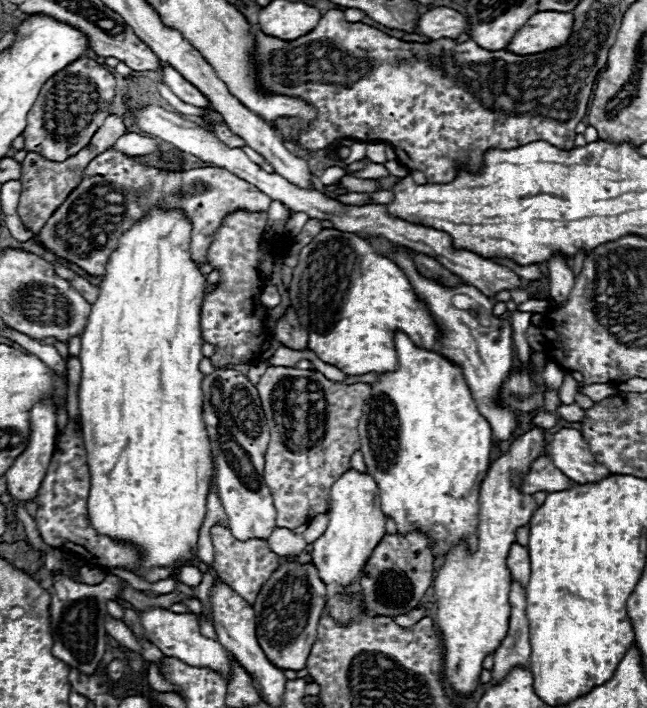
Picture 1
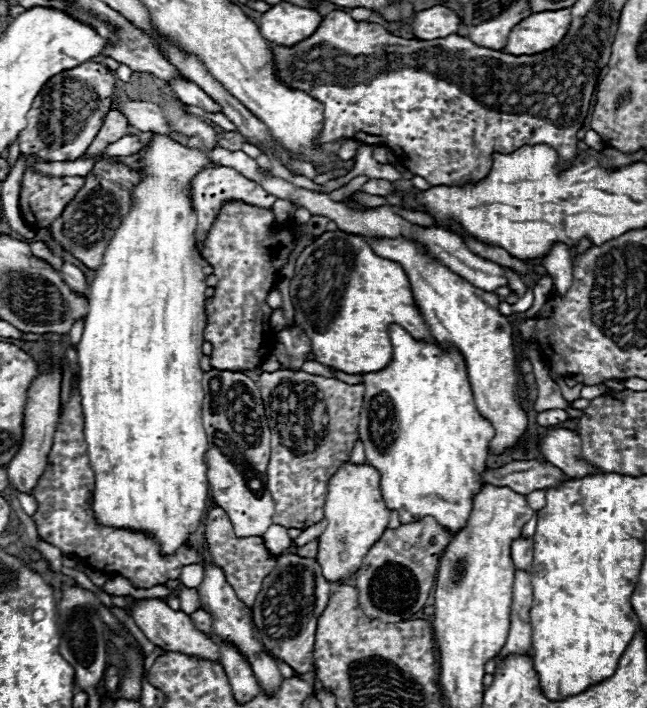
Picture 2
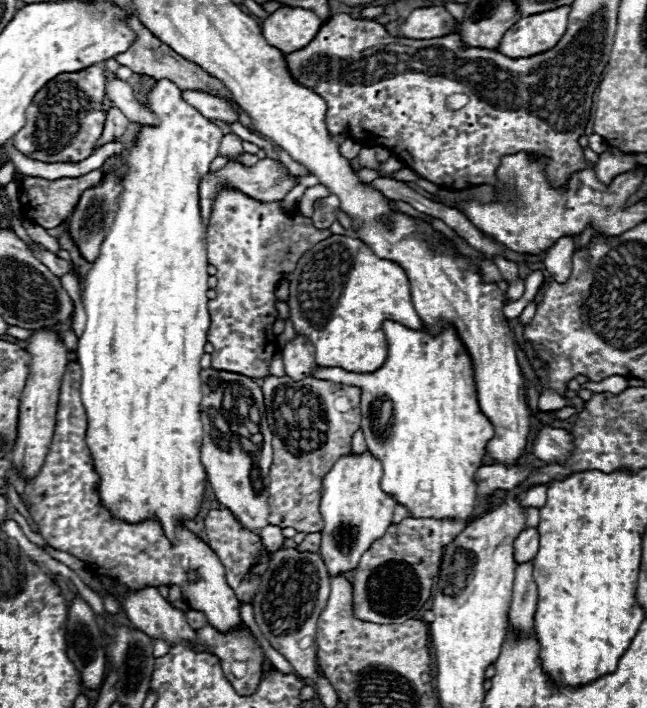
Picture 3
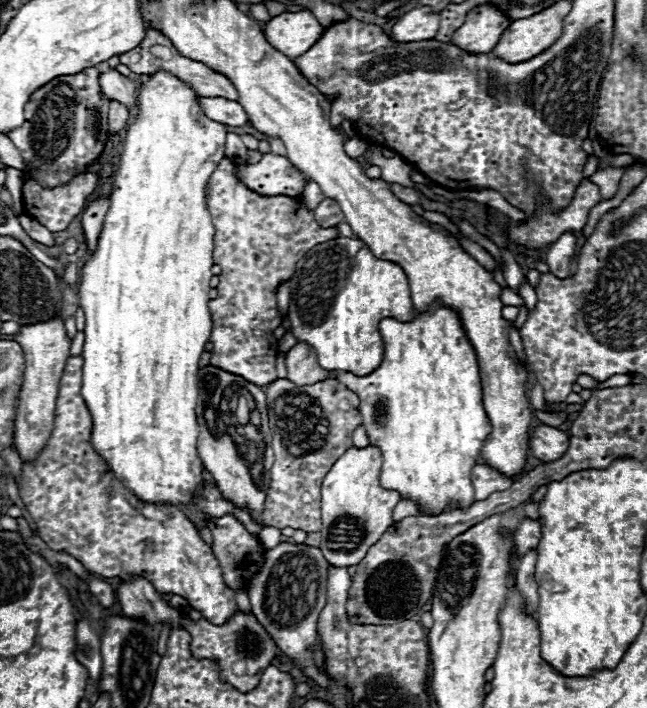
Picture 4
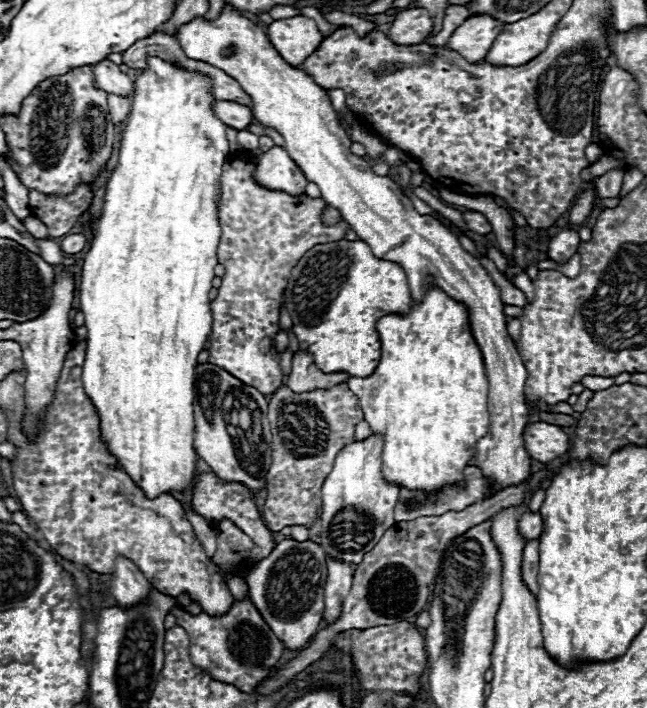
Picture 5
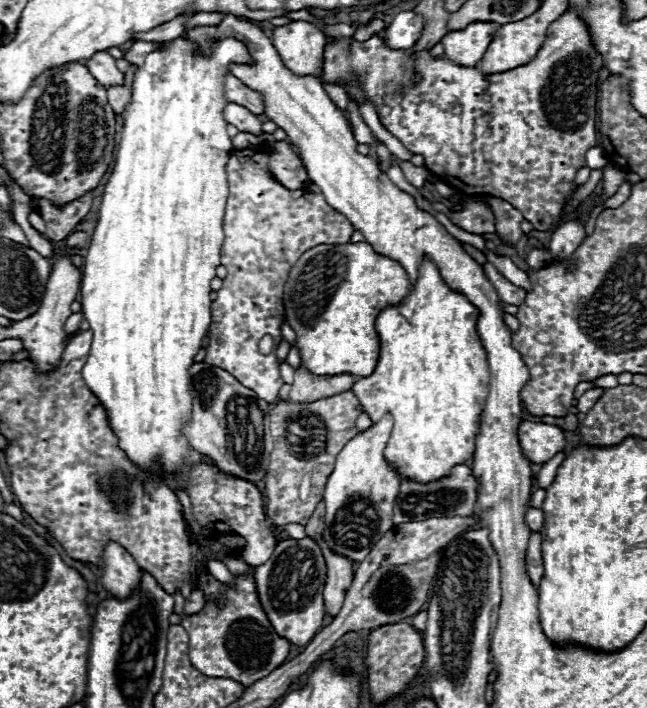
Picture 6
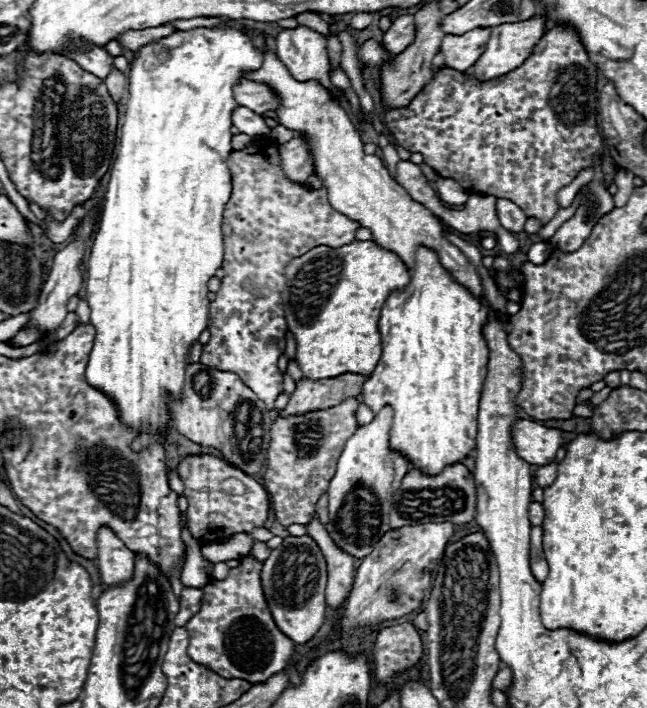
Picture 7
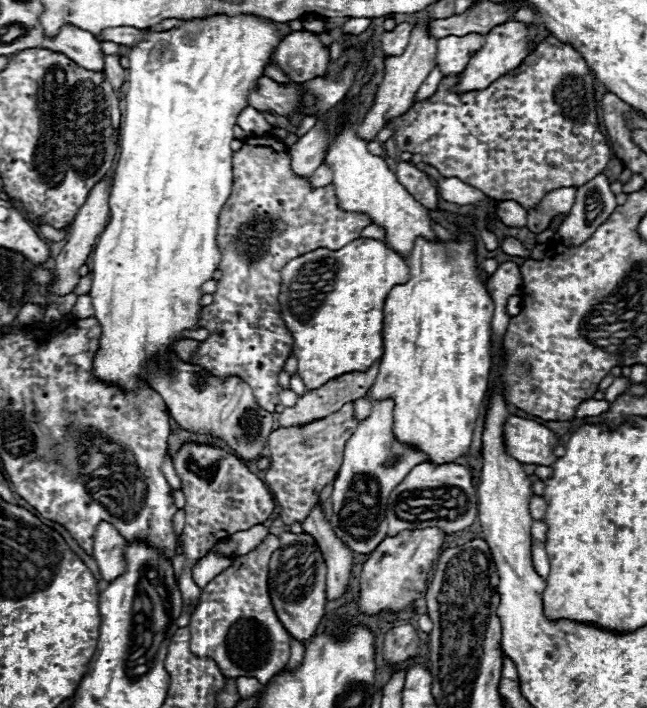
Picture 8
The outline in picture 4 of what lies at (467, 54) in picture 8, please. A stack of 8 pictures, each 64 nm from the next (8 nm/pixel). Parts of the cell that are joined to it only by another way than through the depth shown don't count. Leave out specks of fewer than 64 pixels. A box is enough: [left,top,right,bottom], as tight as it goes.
[450,4,512,54]

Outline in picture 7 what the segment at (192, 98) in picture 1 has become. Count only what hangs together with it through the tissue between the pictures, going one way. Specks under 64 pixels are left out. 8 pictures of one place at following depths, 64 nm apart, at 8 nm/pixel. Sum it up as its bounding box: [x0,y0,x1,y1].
[232,106,270,138]

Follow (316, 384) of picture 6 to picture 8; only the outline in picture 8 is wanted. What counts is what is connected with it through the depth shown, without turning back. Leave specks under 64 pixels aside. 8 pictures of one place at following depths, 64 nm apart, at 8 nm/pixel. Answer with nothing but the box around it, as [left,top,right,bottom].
[278,358,380,428]

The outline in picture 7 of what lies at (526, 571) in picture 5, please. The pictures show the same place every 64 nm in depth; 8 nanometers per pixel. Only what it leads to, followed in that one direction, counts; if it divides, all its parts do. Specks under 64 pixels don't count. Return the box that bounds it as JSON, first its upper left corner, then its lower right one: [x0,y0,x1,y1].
[530,526,548,582]

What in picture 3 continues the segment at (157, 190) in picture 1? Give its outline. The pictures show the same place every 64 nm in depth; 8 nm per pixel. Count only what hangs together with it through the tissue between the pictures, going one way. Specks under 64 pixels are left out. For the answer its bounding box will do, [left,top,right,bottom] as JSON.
[66,158,296,262]

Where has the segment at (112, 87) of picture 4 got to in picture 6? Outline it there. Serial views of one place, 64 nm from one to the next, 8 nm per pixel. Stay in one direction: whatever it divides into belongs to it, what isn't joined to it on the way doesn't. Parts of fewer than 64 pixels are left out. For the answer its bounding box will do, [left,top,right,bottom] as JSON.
[80,52,126,86]

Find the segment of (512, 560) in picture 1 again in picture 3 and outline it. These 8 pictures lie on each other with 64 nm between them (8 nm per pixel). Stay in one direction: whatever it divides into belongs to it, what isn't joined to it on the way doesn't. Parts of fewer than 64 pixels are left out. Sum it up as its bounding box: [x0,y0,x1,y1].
[514,528,538,564]

